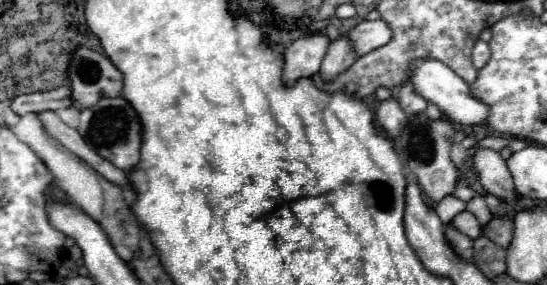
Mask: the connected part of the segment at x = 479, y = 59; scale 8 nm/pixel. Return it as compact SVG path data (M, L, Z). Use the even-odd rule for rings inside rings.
M478 40L476 46L474 46L474 50L472 50L472 62L474 62L474 66L480 70L480 68L486 66L488 60L490 60L490 48L488 48L486 42Z

